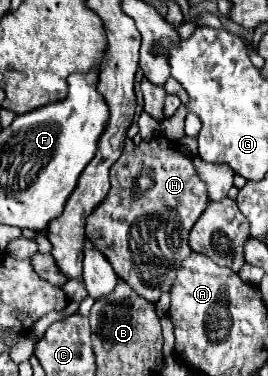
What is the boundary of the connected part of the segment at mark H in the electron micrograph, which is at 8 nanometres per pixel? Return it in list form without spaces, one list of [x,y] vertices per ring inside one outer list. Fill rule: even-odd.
[[[162,134],[152,140],[142,140],[140,144],[134,144],[130,138],[124,144],[122,156],[112,164],[110,168],[110,192],[104,202],[92,210],[88,220],[88,240],[114,264],[114,272],[124,278],[140,296],[144,296],[150,302],[158,302],[160,294],[170,290],[176,278],[176,268],[180,268],[180,260],[186,260],[192,254],[192,248],[188,248],[188,234],[192,230],[192,224],[200,218],[200,214],[206,208],[208,190],[206,184],[196,176],[192,158],[188,158],[176,142],[164,138]],[[142,174],[148,174],[152,184],[150,188],[140,188]]]

